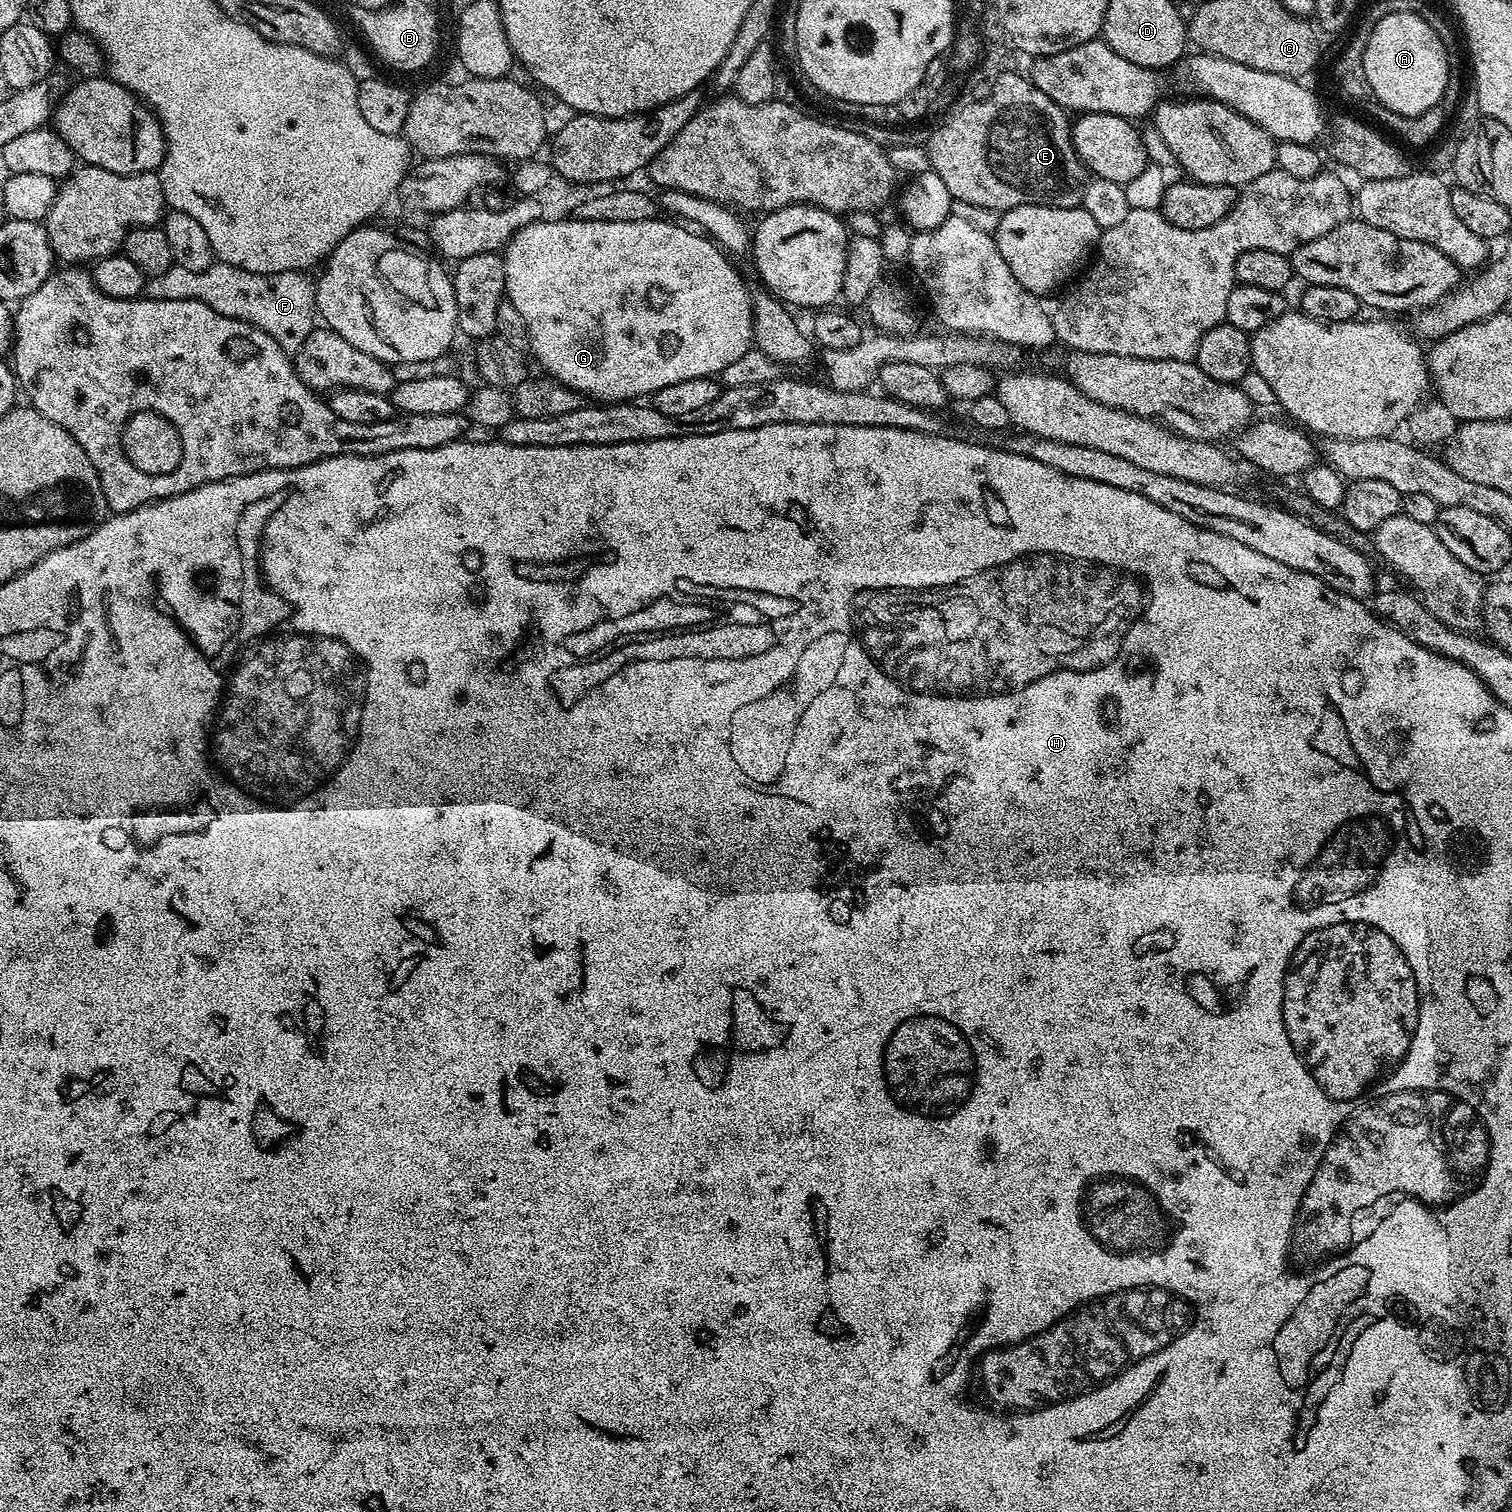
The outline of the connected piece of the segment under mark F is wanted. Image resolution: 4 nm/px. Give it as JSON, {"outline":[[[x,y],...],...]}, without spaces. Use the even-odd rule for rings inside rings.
{"outline":[[[214,262],[201,272],[182,270],[182,266],[173,264],[170,270],[145,279],[143,295],[149,300],[201,300],[218,314],[232,316],[236,320],[245,320],[248,324],[261,328],[263,332],[270,334],[270,338],[274,338],[274,342],[282,346],[284,352],[295,354],[299,352],[302,342],[306,342],[306,338],[318,324],[316,284],[308,281],[306,277],[304,272],[275,272],[263,276],[219,262]]]}

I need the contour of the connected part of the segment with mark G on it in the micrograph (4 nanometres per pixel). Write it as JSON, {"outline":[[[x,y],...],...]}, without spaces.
{"outline":[[[541,218],[541,219],[539,219],[539,220],[535,220],[535,221],[534,221],[534,222],[533,222],[533,224],[531,224],[531,225],[530,225],[530,226],[526,226],[526,227],[525,227],[525,228],[522,228],[522,229],[520,229],[520,231],[519,231],[519,232],[516,232],[516,233],[514,233],[514,235],[513,235],[513,236],[512,236],[512,238],[511,238],[511,240],[509,240],[509,241],[508,241],[508,243],[507,243],[507,245],[506,245],[506,247],[505,247],[505,248],[504,248],[504,249],[503,249],[503,252],[502,252],[502,255],[503,255],[503,257],[504,257],[504,286],[505,286],[505,289],[506,289],[506,300],[507,300],[507,303],[509,303],[509,302],[510,302],[510,303],[512,303],[512,308],[513,308],[513,310],[514,310],[514,311],[516,311],[516,312],[517,312],[517,314],[518,314],[518,315],[520,315],[520,316],[521,316],[521,318],[522,318],[522,319],[524,319],[524,324],[525,324],[525,326],[526,326],[526,327],[528,327],[528,344],[529,344],[529,345],[528,345],[528,344],[527,344],[527,347],[528,347],[528,348],[529,348],[529,349],[530,349],[530,352],[531,352],[531,348],[530,348],[530,347],[532,347],[532,352],[533,352],[533,353],[532,353],[532,352],[531,352],[531,355],[532,355],[532,356],[533,356],[533,357],[534,357],[534,360],[535,360],[535,356],[534,356],[534,355],[536,355],[536,360],[537,360],[537,362],[538,362],[538,363],[540,363],[540,364],[541,364],[541,366],[542,366],[542,367],[544,367],[544,368],[545,368],[545,369],[544,369],[544,368],[541,368],[541,369],[543,369],[543,371],[544,371],[544,372],[545,372],[545,373],[547,373],[547,375],[548,375],[548,376],[549,376],[549,377],[551,377],[551,379],[554,379],[554,380],[557,380],[557,382],[559,382],[559,383],[560,383],[560,384],[565,384],[565,385],[566,385],[566,386],[570,386],[570,387],[571,387],[571,388],[572,388],[572,389],[574,389],[574,390],[575,390],[575,392],[579,392],[579,393],[580,393],[580,395],[581,395],[581,396],[583,396],[583,397],[585,397],[585,398],[591,398],[591,399],[592,399],[592,400],[593,400],[593,401],[596,401],[596,402],[632,402],[632,401],[635,401],[635,400],[636,400],[636,399],[637,399],[637,398],[648,398],[648,397],[651,397],[651,395],[652,395],[652,393],[654,393],[654,392],[657,392],[657,391],[658,391],[658,390],[662,390],[662,386],[674,386],[674,382],[686,382],[686,378],[702,378],[702,377],[703,377],[703,376],[711,376],[711,377],[715,377],[715,376],[716,376],[716,375],[717,375],[717,374],[719,374],[719,372],[721,372],[721,371],[722,371],[722,370],[726,370],[726,366],[730,366],[730,362],[734,362],[734,361],[736,361],[736,359],[737,359],[737,358],[738,358],[738,357],[739,357],[739,356],[741,356],[741,354],[746,354],[746,353],[747,353],[747,352],[748,352],[748,350],[749,350],[749,348],[751,348],[751,347],[753,347],[753,344],[754,344],[754,335],[753,335],[753,332],[752,332],[752,292],[751,292],[751,291],[750,291],[750,288],[747,288],[747,286],[746,286],[746,285],[744,285],[744,280],[743,280],[743,278],[742,278],[742,277],[740,277],[740,276],[739,276],[739,274],[738,274],[738,273],[736,273],[736,268],[735,268],[735,266],[734,266],[734,265],[732,265],[732,264],[731,264],[731,262],[730,262],[730,261],[732,261],[732,260],[731,260],[731,259],[729,259],[729,257],[728,257],[728,256],[727,256],[727,255],[725,255],[725,253],[724,253],[724,252],[723,252],[723,251],[721,251],[721,249],[720,249],[720,248],[719,248],[719,247],[717,247],[717,245],[716,245],[716,244],[715,244],[715,243],[713,243],[713,241],[712,241],[712,240],[711,240],[711,239],[709,239],[709,238],[708,238],[708,236],[706,236],[706,235],[704,235],[704,234],[701,234],[701,233],[700,233],[700,232],[699,232],[699,231],[696,231],[696,230],[693,230],[693,229],[692,229],[692,228],[691,228],[691,227],[688,227],[688,226],[681,226],[681,225],[680,225],[680,224],[679,224],[679,223],[676,223],[676,222],[673,222],[673,221],[672,221],[672,220],[671,220],[671,219],[668,219],[668,218],[657,218],[657,219],[654,219],[654,220],[650,220],[650,221],[642,221],[642,222],[606,222],[606,221],[586,221],[586,220],[577,220],[577,219],[575,219],[575,218],[568,218],[568,220],[548,220],[548,219],[549,219],[549,218]]]}

